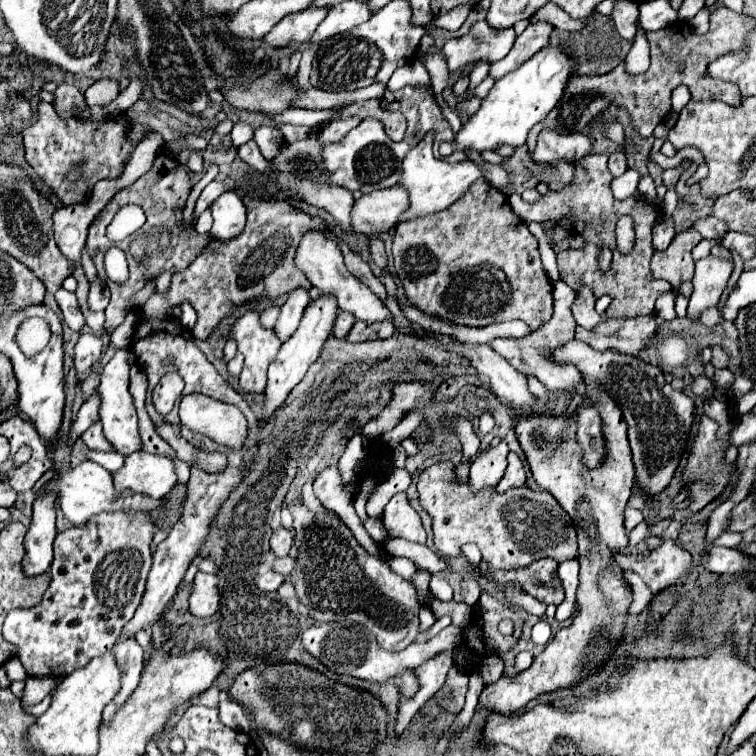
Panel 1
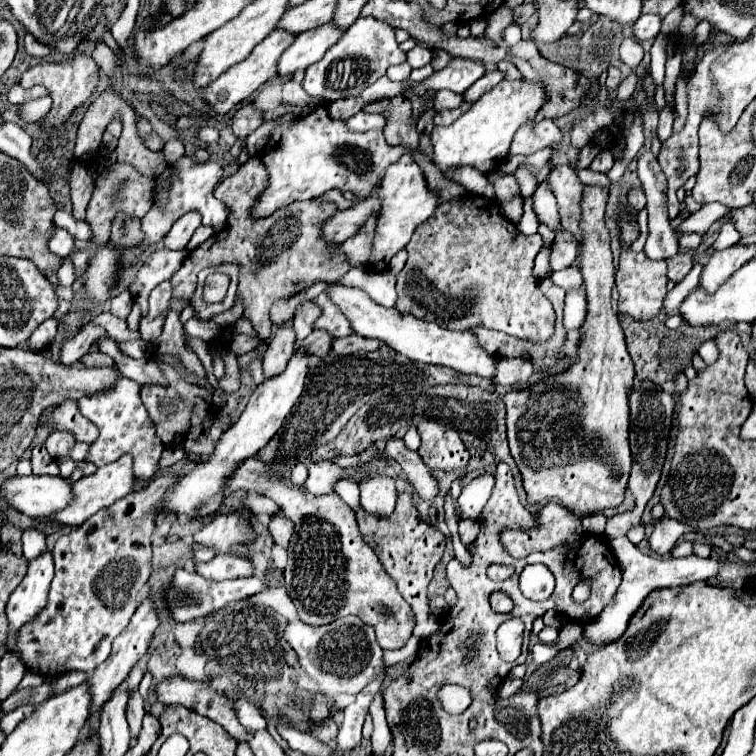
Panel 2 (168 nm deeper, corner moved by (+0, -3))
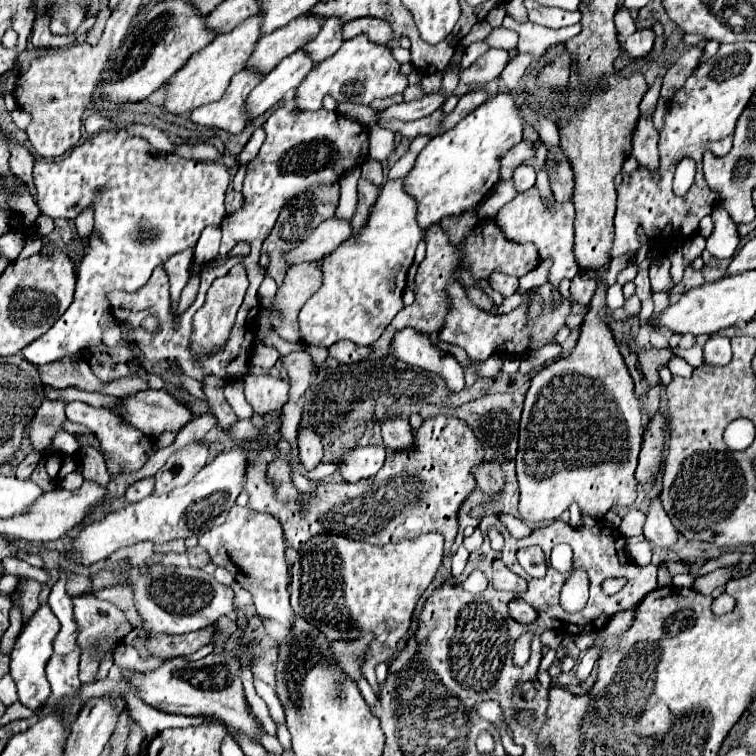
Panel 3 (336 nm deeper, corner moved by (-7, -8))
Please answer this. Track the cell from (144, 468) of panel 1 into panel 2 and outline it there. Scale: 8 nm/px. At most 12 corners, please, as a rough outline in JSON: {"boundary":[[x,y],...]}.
{"boundary":[[132,457],[74,483],[74,503],[42,521],[82,525],[134,491]]}

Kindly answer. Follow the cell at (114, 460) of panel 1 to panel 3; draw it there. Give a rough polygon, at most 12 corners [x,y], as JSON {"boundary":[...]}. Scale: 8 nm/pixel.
{"boundary":[[59,432],[53,444],[67,456],[81,450],[77,438],[69,432]]}

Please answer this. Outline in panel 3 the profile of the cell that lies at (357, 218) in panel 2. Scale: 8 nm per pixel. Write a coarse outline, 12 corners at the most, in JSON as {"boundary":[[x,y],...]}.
{"boundary":[[329,218],[287,254],[289,264],[325,258],[353,234],[351,220]]}

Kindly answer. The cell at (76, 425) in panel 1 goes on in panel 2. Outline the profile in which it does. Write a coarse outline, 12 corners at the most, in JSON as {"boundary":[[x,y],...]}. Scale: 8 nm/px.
{"boundary":[[54,431],[44,447],[54,459],[66,457],[76,439]]}

